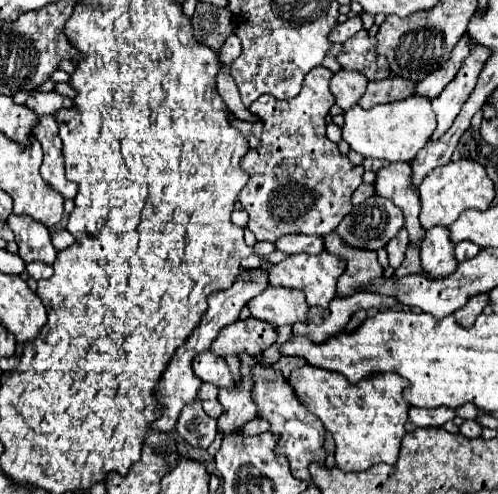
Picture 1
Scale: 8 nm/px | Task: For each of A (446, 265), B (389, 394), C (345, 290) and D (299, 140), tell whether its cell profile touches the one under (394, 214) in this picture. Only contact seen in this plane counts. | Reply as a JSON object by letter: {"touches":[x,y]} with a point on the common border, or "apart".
{"A":"apart","B":"apart","C":{"touches":[352,246]},"D":{"touches":[343,218]}}

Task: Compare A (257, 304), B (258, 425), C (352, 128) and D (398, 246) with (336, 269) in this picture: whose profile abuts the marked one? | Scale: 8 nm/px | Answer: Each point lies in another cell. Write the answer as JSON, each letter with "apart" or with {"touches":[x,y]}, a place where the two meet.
{"A":{"touches":[293,288]},"B":"apart","C":"apart","D":"apart"}

